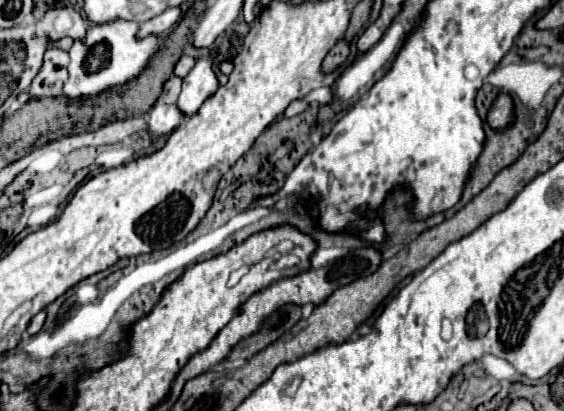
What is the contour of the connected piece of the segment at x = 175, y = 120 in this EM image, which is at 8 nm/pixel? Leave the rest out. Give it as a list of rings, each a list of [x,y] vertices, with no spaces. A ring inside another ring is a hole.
[[[156,103],[150,113],[148,113],[148,129],[156,135],[168,135],[172,133],[182,121],[182,111],[178,105],[168,105],[168,103]]]

